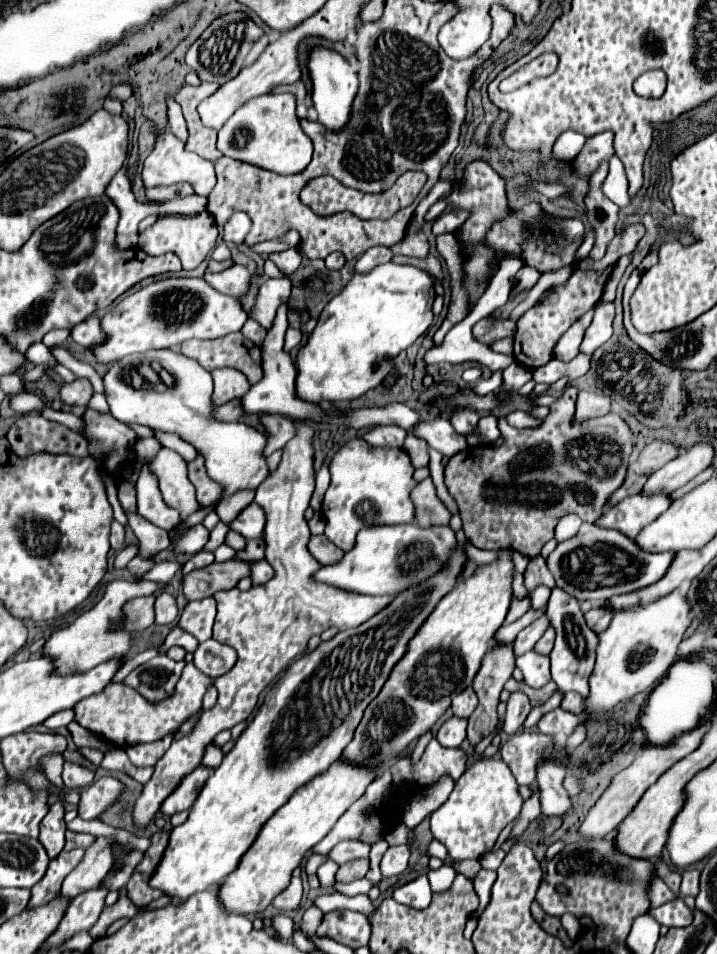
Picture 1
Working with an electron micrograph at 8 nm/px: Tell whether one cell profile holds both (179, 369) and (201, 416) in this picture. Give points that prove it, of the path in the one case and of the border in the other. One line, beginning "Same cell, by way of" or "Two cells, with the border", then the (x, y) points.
Same cell, by way of (195, 391)

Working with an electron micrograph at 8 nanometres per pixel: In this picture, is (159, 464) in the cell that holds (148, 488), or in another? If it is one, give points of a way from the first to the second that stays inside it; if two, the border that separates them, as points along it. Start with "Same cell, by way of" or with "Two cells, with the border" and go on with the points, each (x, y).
Two cells, with the border (146, 467), (156, 476), (164, 501), (170, 507), (176, 508), (179, 511), (181, 518), (183, 519)

